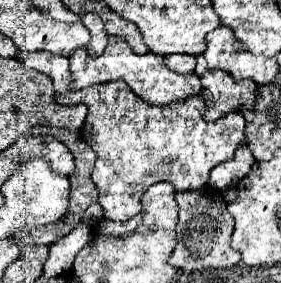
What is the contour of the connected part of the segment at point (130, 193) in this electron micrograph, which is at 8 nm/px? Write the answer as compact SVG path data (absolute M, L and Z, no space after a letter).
M20 51L16 55L26 67L44 73L46 77L52 79L54 87L54 101L58 105L76 105L84 103L88 107L88 117L82 127L82 139L96 151L96 167L92 173L94 185L98 187L100 193L100 205L104 209L104 217L112 221L128 221L140 211L140 195L146 193L146 189L154 183L160 181L170 181L176 191L190 191L190 189L200 189L208 183L208 175L212 167L218 163L227 162L233 159L234 149L244 143L244 117L238 111L226 113L226 117L210 123L202 117L206 103L202 101L200 95L192 95L180 103L172 103L168 107L152 107L140 97L134 97L130 89L126 89L124 81L110 81L110 85L92 85L90 89L82 89L78 93L70 93L66 85L70 83L70 69L68 69L68 59L58 57L48 51L36 51L36 53L26 53Z

